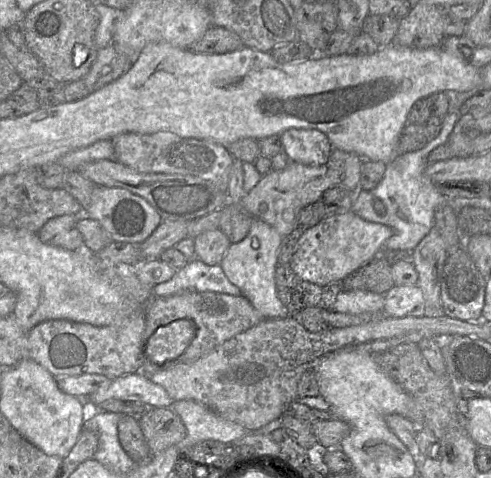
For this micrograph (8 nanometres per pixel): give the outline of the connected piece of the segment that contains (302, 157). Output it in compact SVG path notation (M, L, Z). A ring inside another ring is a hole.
M291 128L279 137L282 152L291 161L305 165L325 164L334 149L328 137L316 129Z

